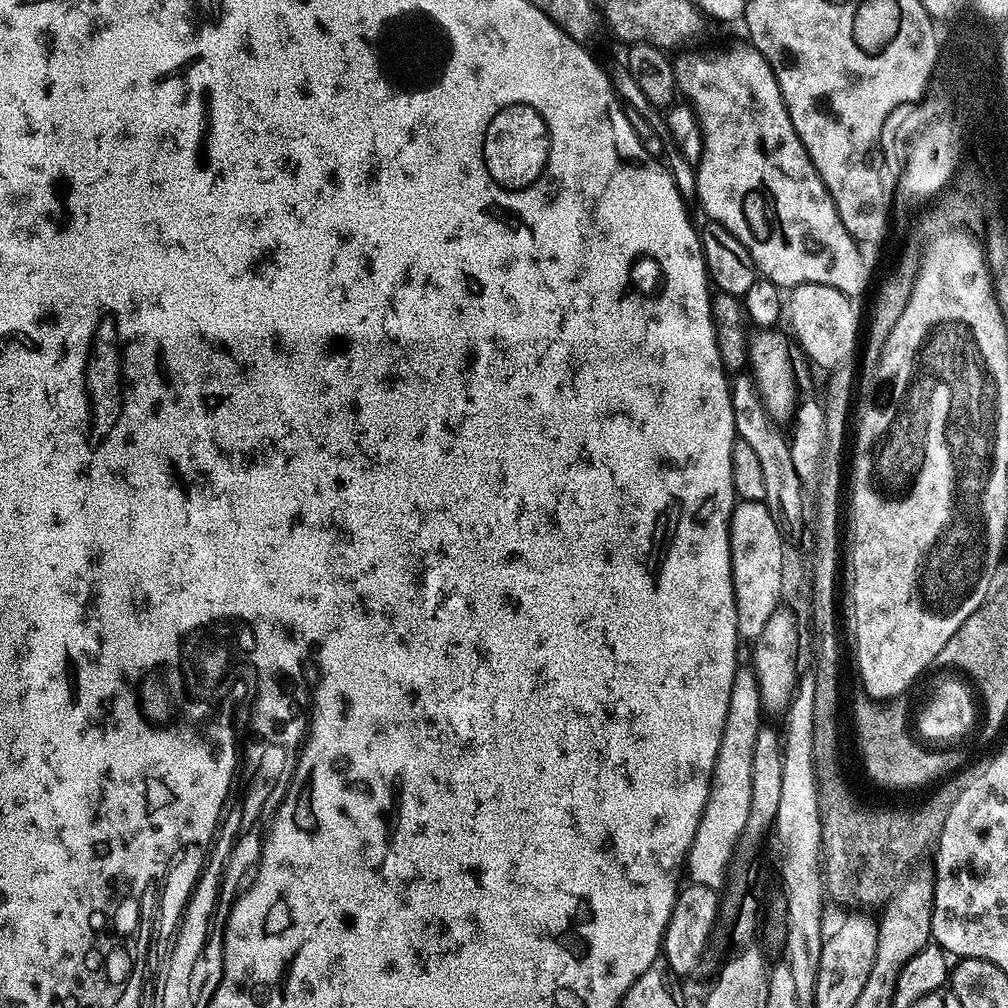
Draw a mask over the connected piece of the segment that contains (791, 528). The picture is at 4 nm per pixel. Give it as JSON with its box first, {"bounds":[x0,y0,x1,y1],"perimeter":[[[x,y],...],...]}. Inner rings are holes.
{"bounds":[731,373,804,538],"perimeter":[[[737,373],[731,383],[732,409],[735,410],[735,428],[739,439],[750,443],[754,454],[761,463],[762,478],[766,485],[765,503],[771,511],[780,516],[785,525],[785,533],[798,538],[804,532],[804,500],[800,488],[800,470],[791,456],[787,437],[768,415],[768,411],[755,388],[753,377],[747,373]]]}

